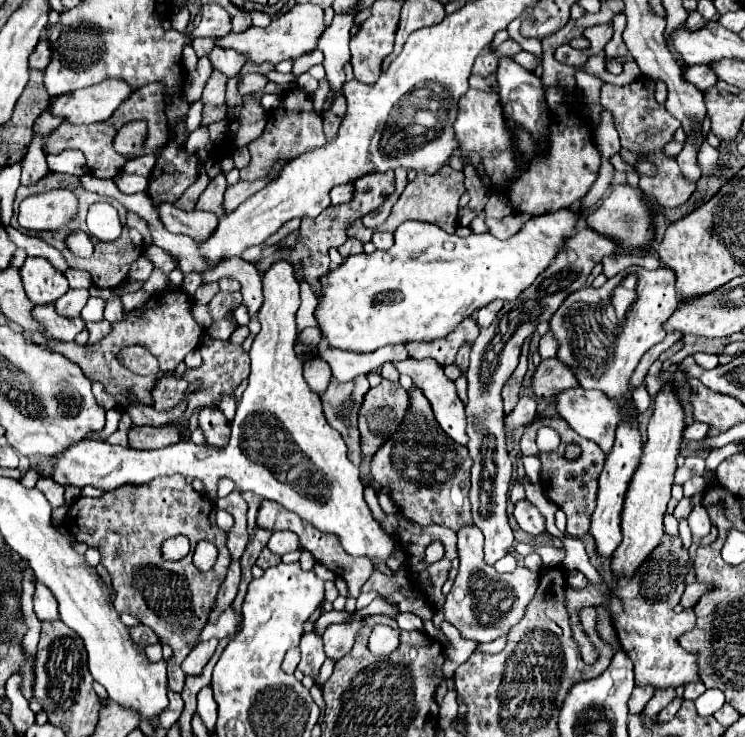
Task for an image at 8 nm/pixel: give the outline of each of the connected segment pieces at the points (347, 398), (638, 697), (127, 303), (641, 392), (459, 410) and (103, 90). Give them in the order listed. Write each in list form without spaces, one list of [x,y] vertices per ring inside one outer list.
[[[358,376],[352,382],[338,382],[332,378],[328,390],[322,394],[324,416],[328,424],[338,430],[348,446],[348,458],[360,466],[360,432],[358,432],[358,410],[368,392],[366,376]]]
[[[636,686],[632,696],[630,696],[630,700],[628,700],[630,714],[640,714],[652,696],[654,696],[654,688],[652,686]]]
[[[138,290],[138,292],[134,292],[134,294],[124,294],[122,296],[122,306],[124,306],[124,310],[136,310],[136,308],[142,308],[146,302],[148,302],[148,294],[146,292],[142,292],[142,290]]]
[[[642,382],[640,386],[634,388],[632,400],[634,400],[634,404],[638,406],[638,412],[646,412],[646,410],[650,408],[652,400],[650,400],[650,394],[648,394],[648,390],[646,390],[646,382]]]
[[[408,358],[408,360],[402,360],[402,362],[396,362],[396,368],[400,374],[408,374],[414,382],[414,386],[418,386],[426,398],[430,400],[432,408],[434,408],[434,416],[436,416],[436,422],[440,424],[440,428],[452,438],[456,440],[458,444],[466,444],[468,442],[468,436],[466,436],[466,414],[464,414],[464,404],[462,400],[458,398],[456,394],[456,386],[454,382],[444,374],[444,368],[434,362],[432,358],[424,358],[424,360],[416,360],[416,358]]]
[[[104,80],[90,88],[54,96],[54,102],[48,102],[46,110],[70,124],[92,124],[110,118],[130,94],[132,88],[126,82]]]

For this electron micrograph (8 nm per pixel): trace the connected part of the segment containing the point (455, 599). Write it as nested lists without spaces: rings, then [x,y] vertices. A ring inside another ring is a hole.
[[[464,526],[458,532],[458,558],[460,570],[454,586],[444,602],[444,618],[454,624],[460,634],[476,642],[492,642],[498,636],[506,636],[514,624],[522,620],[526,606],[534,600],[538,590],[538,574],[520,566],[518,572],[498,574],[484,562],[484,536],[478,526]],[[486,612],[486,620],[482,620]]]

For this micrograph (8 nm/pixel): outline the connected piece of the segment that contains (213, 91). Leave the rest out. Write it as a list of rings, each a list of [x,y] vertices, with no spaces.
[[[212,72],[204,94],[204,112],[202,112],[202,124],[212,124],[216,120],[226,118],[226,76],[220,72]]]

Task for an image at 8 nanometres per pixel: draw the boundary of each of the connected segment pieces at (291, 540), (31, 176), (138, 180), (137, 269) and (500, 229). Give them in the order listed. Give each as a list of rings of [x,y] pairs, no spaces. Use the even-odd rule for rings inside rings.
[[[282,530],[282,532],[272,532],[272,536],[270,536],[270,540],[268,540],[266,546],[268,546],[268,550],[270,550],[272,554],[278,554],[278,556],[284,556],[284,554],[300,548],[298,536],[294,536],[292,532],[286,532],[286,530]]]
[[[32,134],[28,154],[22,160],[22,184],[32,184],[46,174],[48,174],[48,164],[42,152],[42,138],[38,138],[38,134]]]
[[[120,172],[116,178],[114,178],[116,186],[124,192],[124,194],[134,194],[134,192],[146,191],[148,188],[148,178],[142,176],[130,176],[130,174],[124,174]]]
[[[140,256],[138,262],[134,262],[130,270],[132,280],[148,280],[148,276],[154,272],[154,262],[148,256]]]
[[[524,212],[510,214],[510,216],[504,216],[504,218],[500,218],[500,220],[486,218],[486,226],[490,228],[490,234],[492,234],[492,236],[496,236],[498,240],[506,240],[506,238],[514,236],[528,218],[530,218],[530,216],[524,214]]]

